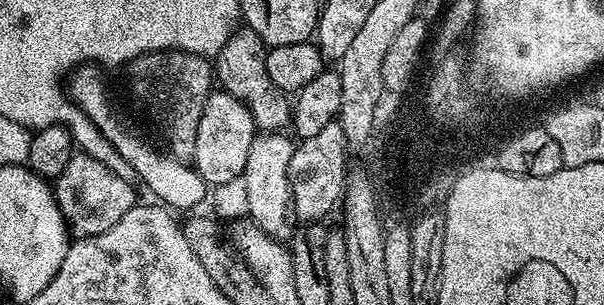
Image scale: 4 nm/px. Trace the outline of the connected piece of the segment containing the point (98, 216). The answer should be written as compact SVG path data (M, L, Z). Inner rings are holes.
M77 151L70 162L66 162L66 170L55 178L56 201L68 222L69 233L77 240L90 238L94 234L106 234L110 226L115 226L123 218L126 210L138 203L135 190L114 169L107 168L104 162L101 157Z

